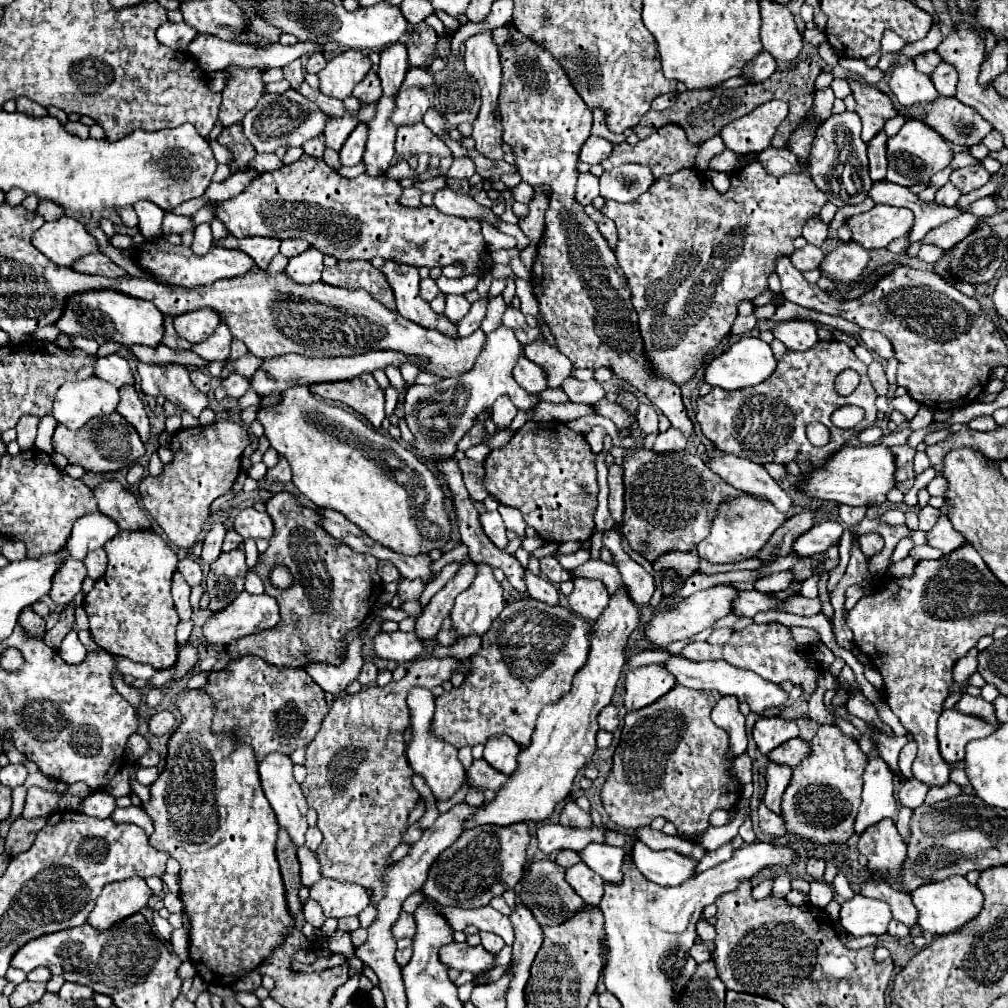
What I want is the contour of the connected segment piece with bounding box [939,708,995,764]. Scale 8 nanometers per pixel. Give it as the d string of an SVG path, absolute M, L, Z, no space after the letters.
M955 708L943 710L939 716L939 748L947 764L965 758L965 746L971 740L985 738L993 734L993 724L981 720L979 716L965 716Z

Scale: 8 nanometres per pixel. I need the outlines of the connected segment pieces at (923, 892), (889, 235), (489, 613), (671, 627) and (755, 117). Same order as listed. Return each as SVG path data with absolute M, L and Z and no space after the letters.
M951 876L939 882L929 882L917 890L911 892L913 904L919 910L919 928L931 934L947 934L947 932L955 932L957 928L961 928L963 924L967 924L969 920L973 920L977 916L977 912L983 906L983 894L977 886L969 884L963 876Z
M877 204L869 212L849 218L847 226L853 232L853 242L861 244L863 248L877 250L911 232L913 212L909 212L909 208Z
M487 564L477 566L477 578L473 584L455 598L451 610L453 630L457 638L463 636L483 636L489 632L493 620L505 608L503 588L493 578L493 568Z
M721 584L721 586L713 586L713 588L701 590L701 592L695 592L693 596L681 600L675 608L655 610L651 622L649 622L647 628L645 628L645 640L649 642L649 646L661 648L661 646L667 646L667 644L671 644L671 642L691 638L691 636L703 632L705 628L711 628L717 620L721 620L723 616L727 616L727 614L731 612L733 598L737 596L737 592L739 592L739 590L735 590L733 586Z
M783 100L765 102L751 114L725 126L721 130L723 144L735 154L759 154L769 148L769 142L785 116L787 104Z

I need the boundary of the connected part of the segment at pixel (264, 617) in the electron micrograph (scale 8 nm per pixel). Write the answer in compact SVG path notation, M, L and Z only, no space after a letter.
M243 590L225 610L211 614L203 626L203 638L213 644L229 644L259 630L271 630L279 620L279 606L271 596L253 596Z

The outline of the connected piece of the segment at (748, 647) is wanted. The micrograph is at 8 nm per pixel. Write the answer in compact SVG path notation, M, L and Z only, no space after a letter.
M771 622L771 624L751 624L739 632L733 632L731 640L721 644L721 646L711 646L705 642L691 642L681 650L681 656L693 662L703 662L703 660L725 660L741 670L751 670L759 674L761 678L769 682L785 682L789 680L795 686L801 686L805 698L813 694L817 688L817 674L819 674L819 662L813 654L811 646L801 646L793 640L791 630L783 624Z

